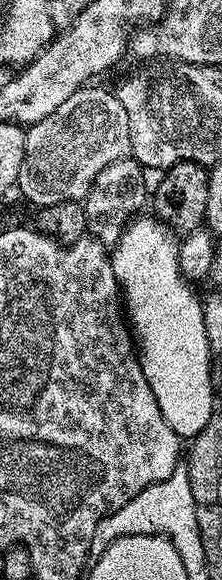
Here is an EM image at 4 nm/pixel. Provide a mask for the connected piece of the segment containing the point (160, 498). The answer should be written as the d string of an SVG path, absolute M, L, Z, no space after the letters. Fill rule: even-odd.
M185 471L173 473L152 487L146 487L134 496L122 508L110 513L97 524L95 552L102 554L104 550L118 538L142 534L161 535L170 539L174 547L182 545L182 513L195 511L194 498L190 489L189 476Z

